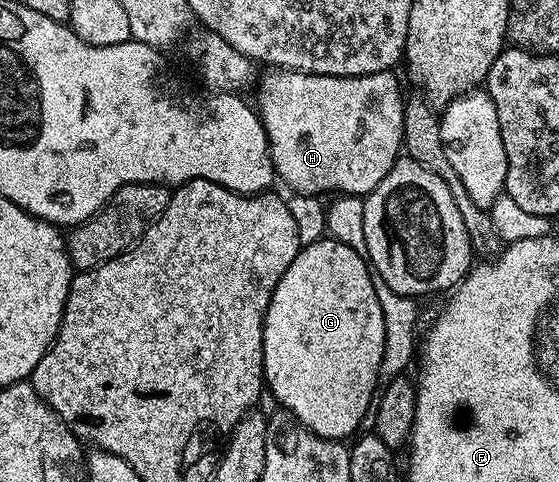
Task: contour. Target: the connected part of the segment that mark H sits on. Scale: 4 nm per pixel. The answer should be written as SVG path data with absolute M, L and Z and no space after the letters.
M273 68L259 80L260 105L258 112L260 122L268 136L268 146L272 148L272 166L276 168L277 178L289 185L293 194L315 194L325 195L331 189L337 189L340 195L367 195L386 179L390 167L394 167L396 158L401 156L404 143L404 103L405 94L400 94L400 81L396 78L395 72L375 73L374 75L362 75L361 77L335 77L334 75L314 75L313 73L299 73L293 69Z

